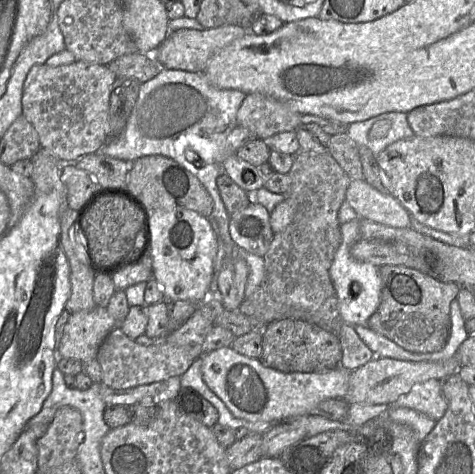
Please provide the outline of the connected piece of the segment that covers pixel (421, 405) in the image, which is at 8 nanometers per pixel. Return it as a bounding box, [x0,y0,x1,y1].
[389,379,448,422]

